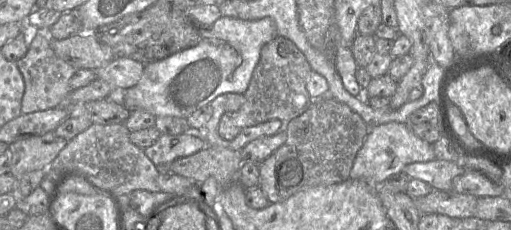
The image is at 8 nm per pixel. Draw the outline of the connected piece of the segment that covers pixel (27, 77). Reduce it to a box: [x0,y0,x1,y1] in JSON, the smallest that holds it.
[16,30,76,114]

